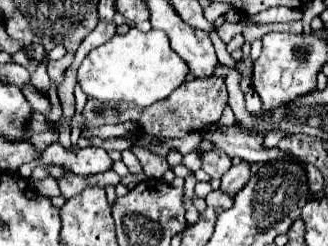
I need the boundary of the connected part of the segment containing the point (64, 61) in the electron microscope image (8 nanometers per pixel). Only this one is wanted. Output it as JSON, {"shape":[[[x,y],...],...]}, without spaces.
{"shape":[[[66,53],[66,55],[64,55],[60,61],[52,61],[52,63],[50,63],[48,71],[50,71],[50,75],[52,75],[52,81],[54,81],[56,85],[60,85],[60,83],[62,83],[62,79],[64,79],[64,73],[66,73],[66,69],[70,67],[72,59],[74,59],[74,55],[72,55],[72,53]]]}

